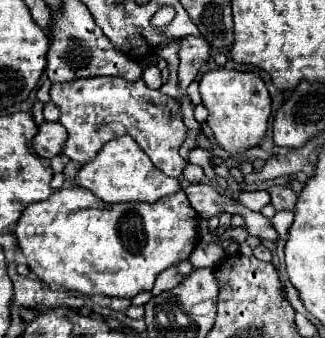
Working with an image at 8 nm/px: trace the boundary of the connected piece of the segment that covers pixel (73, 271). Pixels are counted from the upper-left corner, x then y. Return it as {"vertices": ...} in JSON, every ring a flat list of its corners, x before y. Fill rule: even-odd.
{"vertices":[[60,188,54,190,52,196,40,204,30,204,18,224,16,238,28,260,28,268,46,284,64,286,66,290,78,290,86,296,102,294,102,296,118,296,118,298,134,298,138,292,152,290,156,276,172,264,188,258,196,248,196,228,200,216,192,210,186,194,180,190,172,196,166,196,158,202,124,202,124,204,108,204,96,198,88,188]]}

